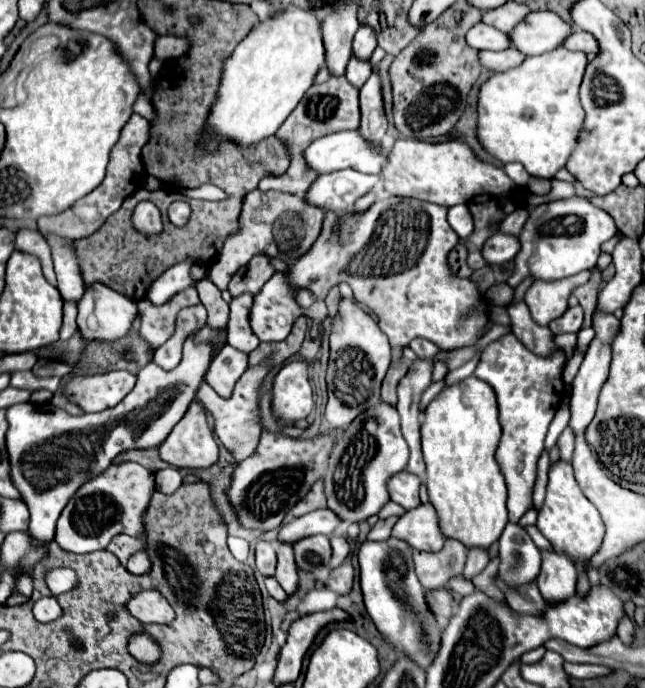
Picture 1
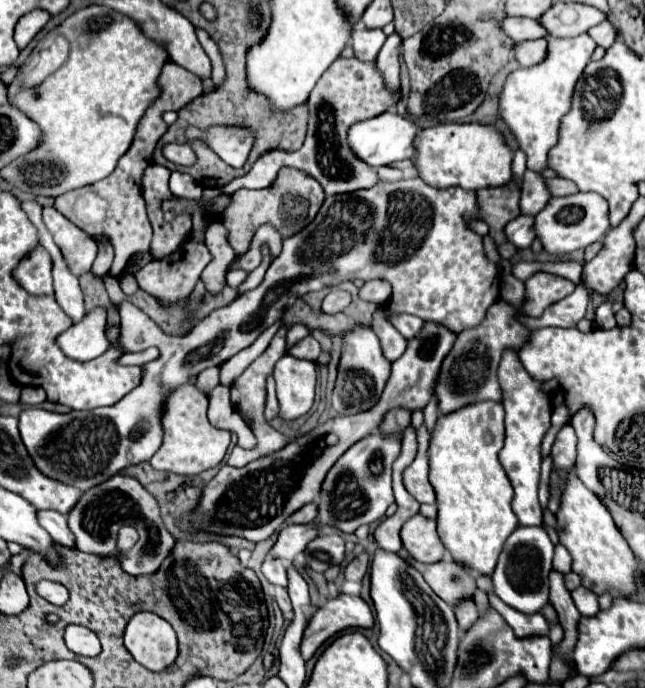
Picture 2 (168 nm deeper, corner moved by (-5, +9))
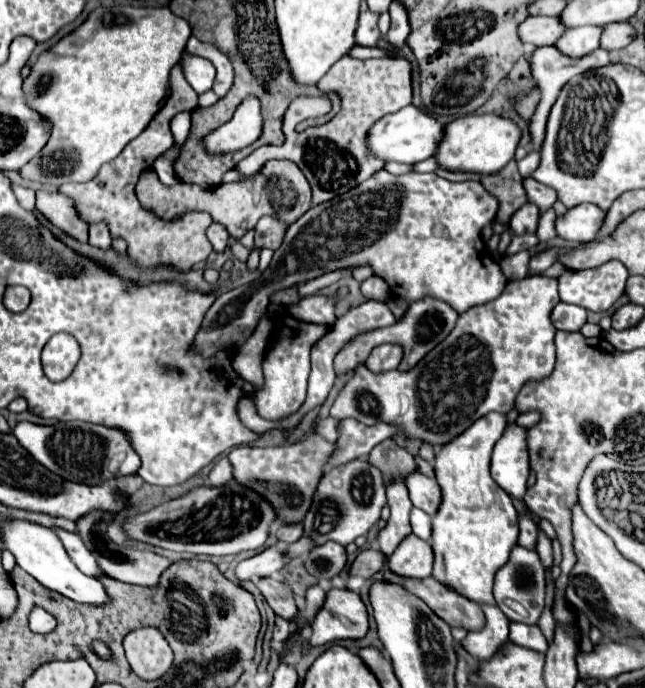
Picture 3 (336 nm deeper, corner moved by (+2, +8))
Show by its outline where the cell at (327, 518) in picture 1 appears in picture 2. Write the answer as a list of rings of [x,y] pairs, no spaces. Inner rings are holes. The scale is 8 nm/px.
[[[289,524],[279,532],[279,538],[277,538],[275,546],[271,548],[271,556],[293,562],[301,552],[305,552],[307,544],[315,536],[317,536],[315,524],[305,524],[305,526]]]

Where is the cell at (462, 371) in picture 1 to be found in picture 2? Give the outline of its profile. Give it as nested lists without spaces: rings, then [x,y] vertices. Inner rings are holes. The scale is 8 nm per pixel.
[[[422,424],[417,432],[418,453],[413,464],[403,472],[403,482],[407,492],[421,504],[435,504],[435,490],[429,482],[429,460],[427,451],[429,448],[430,434]]]

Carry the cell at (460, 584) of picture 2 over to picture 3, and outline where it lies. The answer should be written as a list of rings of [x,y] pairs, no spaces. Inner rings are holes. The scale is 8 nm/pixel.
[[[384,573],[384,579],[398,585],[402,583],[402,587],[410,589],[410,593],[426,601],[426,605],[430,605],[430,609],[434,609],[434,613],[438,613],[438,617],[442,617],[452,627],[464,627],[468,631],[478,631],[484,627],[484,613],[480,605],[450,589],[448,585],[436,581],[434,577],[410,579]]]

